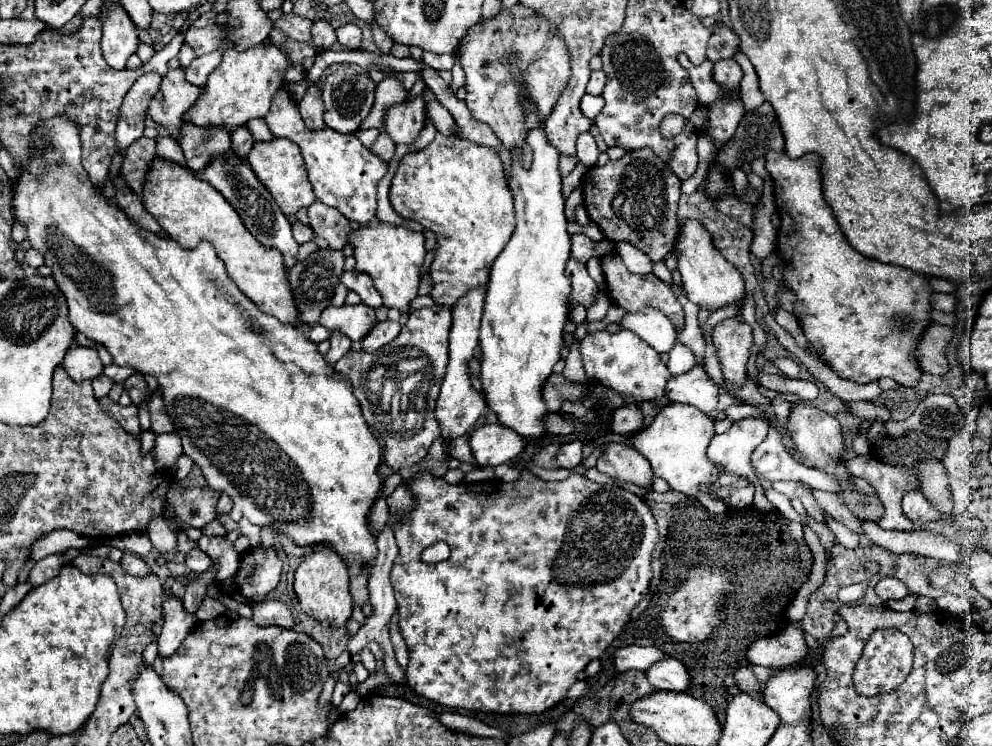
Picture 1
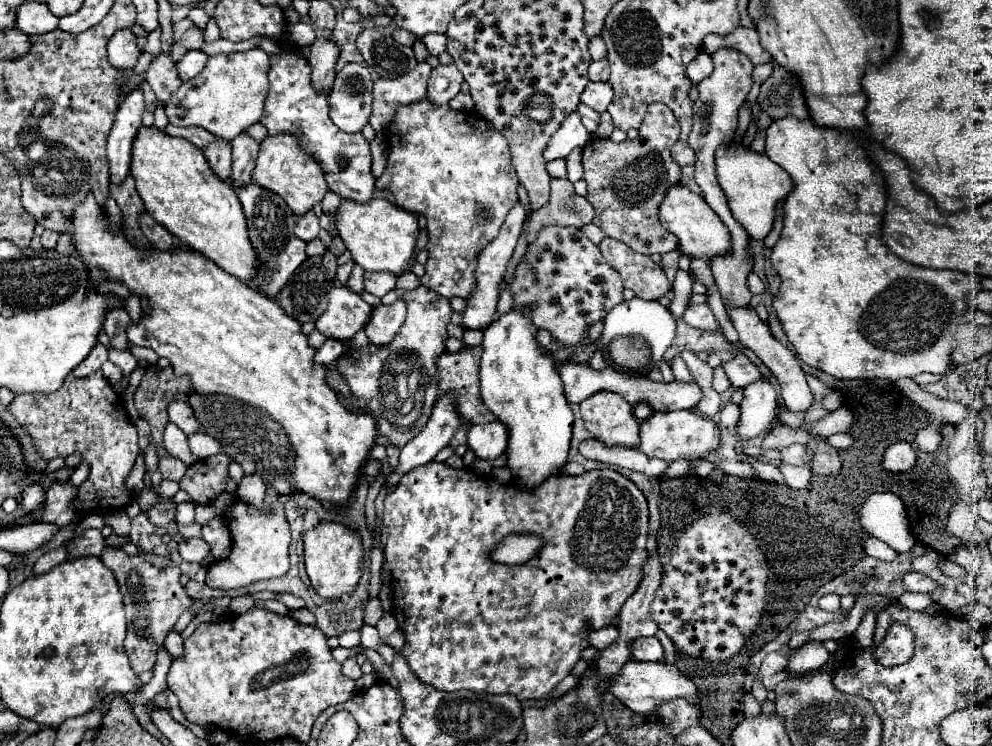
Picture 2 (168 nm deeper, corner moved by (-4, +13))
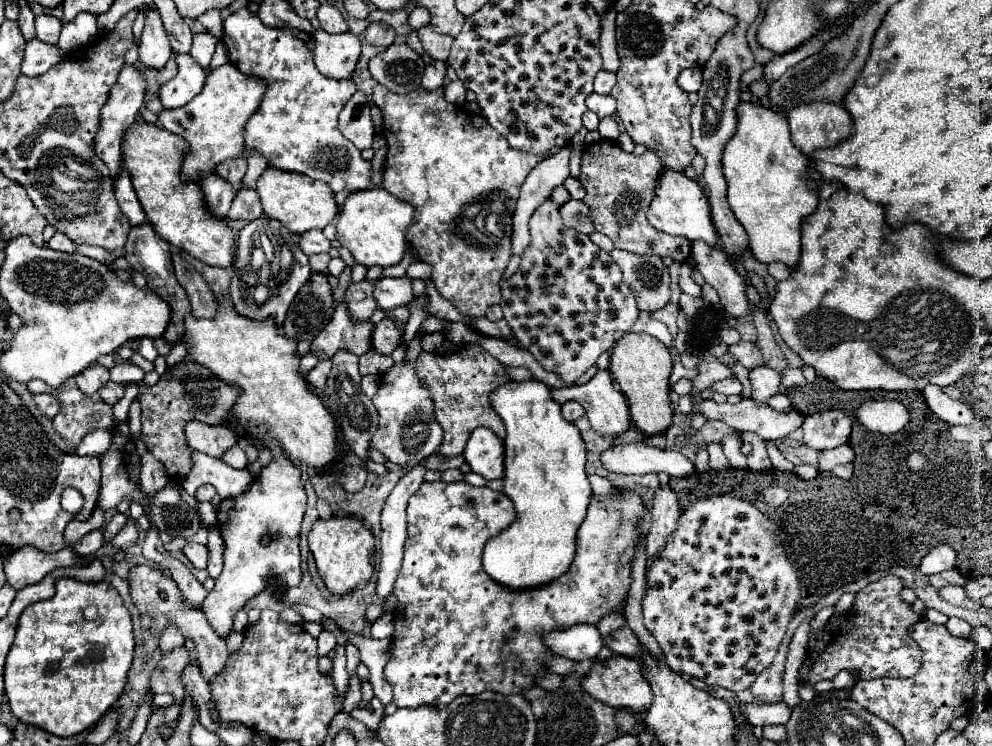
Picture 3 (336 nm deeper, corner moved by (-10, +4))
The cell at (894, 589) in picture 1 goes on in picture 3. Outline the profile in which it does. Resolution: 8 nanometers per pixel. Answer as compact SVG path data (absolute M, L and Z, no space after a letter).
M946 585L946 587L942 587L938 593L940 593L940 597L942 597L944 601L948 601L948 603L952 603L952 605L960 605L960 607L974 607L974 605L970 605L970 603L974 603L974 601L970 601L970 599L966 597L964 587Z

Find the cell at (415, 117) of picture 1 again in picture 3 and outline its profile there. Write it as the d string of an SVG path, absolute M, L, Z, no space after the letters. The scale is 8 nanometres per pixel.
M434 61L432 65L426 67L420 87L422 87L424 91L440 89L440 87L444 85L444 77L446 77L446 63L442 63L442 61Z

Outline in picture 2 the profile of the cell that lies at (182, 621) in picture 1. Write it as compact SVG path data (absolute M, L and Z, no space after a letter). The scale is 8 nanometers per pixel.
M170 632L170 634L168 634L164 646L166 646L168 652L172 654L172 658L176 658L176 656L180 656L180 652L184 652L184 640L182 640L182 636L176 634L176 632Z

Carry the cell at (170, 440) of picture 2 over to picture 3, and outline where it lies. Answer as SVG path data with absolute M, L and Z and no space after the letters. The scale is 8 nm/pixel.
M190 451L192 469L184 479L184 491L194 495L196 489L204 483L212 483L220 495L220 499L230 499L246 493L250 489L254 477L248 469L234 469L220 459L208 457L200 451Z

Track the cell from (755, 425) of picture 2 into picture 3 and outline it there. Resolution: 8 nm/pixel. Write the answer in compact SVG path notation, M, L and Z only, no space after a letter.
M762 365L750 371L750 383L752 383L752 401L754 403L768 403L780 387L780 375L772 371L770 367Z

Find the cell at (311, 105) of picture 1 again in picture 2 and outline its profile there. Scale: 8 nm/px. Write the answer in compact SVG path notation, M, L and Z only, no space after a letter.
M316 38L310 44L310 68L312 68L312 80L316 90L332 88L334 76L336 76L336 62L340 58L340 46L332 38Z

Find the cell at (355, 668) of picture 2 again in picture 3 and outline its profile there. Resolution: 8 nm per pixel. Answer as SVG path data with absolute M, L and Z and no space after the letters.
M348 643L348 645L346 645L346 657L348 657L348 663L346 663L348 675L350 675L350 677L358 677L358 673L356 673L356 667L358 667L358 663L360 663L360 651L358 651L358 647L352 645L352 643Z

